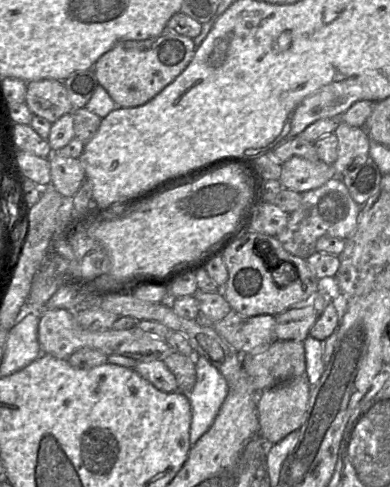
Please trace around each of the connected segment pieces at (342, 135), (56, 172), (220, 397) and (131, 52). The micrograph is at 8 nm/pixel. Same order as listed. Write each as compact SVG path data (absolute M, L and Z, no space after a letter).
M339 120L334 133L338 138L338 156L332 166L336 175L342 177L369 157L370 138L363 127L354 127Z
M52 150L49 161L51 185L65 200L71 200L85 180L82 159L65 157Z
M195 356L196 383L188 398L192 410L190 443L194 445L211 427L229 392L229 385L205 357Z
M165 29L159 36L150 39L117 42L96 61L95 75L119 107L137 107L174 81L191 62L195 51L192 38Z

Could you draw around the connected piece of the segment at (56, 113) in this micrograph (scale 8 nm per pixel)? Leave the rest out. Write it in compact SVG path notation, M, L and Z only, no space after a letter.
M56 79L27 82L25 103L34 115L50 123L74 111L63 81Z

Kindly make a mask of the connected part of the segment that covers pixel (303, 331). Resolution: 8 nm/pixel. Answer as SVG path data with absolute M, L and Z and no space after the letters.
M317 291L309 298L309 301L275 315L275 339L304 342L311 327L328 304L329 295Z

